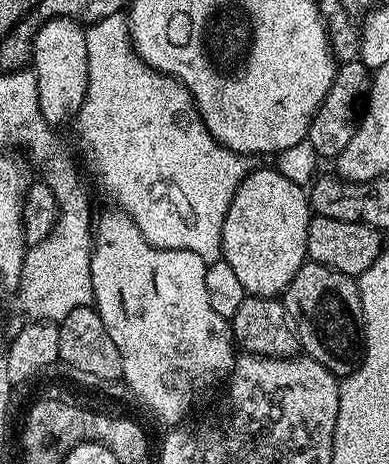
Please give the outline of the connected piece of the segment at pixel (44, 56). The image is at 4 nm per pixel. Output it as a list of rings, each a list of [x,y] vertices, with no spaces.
[[[51,17],[45,21],[32,40],[31,72],[36,74],[36,94],[40,110],[49,126],[71,122],[86,99],[88,60],[86,59],[85,26],[65,17]]]

